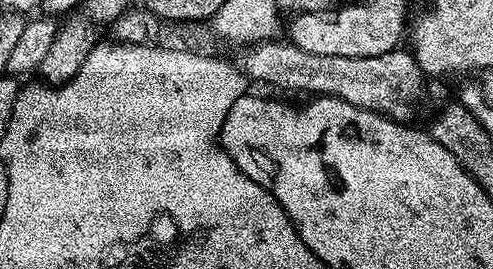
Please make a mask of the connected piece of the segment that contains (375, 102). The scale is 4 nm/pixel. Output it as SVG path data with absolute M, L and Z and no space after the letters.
M264 41L246 48L247 51L237 66L248 80L268 83L271 87L280 87L283 91L308 91L308 96L332 95L341 101L349 101L349 105L357 105L361 109L369 109L378 115L386 115L388 119L396 119L399 123L407 123L415 115L419 107L419 98L423 95L423 70L417 65L414 54L407 49L396 49L389 53L381 53L377 57L325 57L325 53L305 53L297 44L284 41Z

